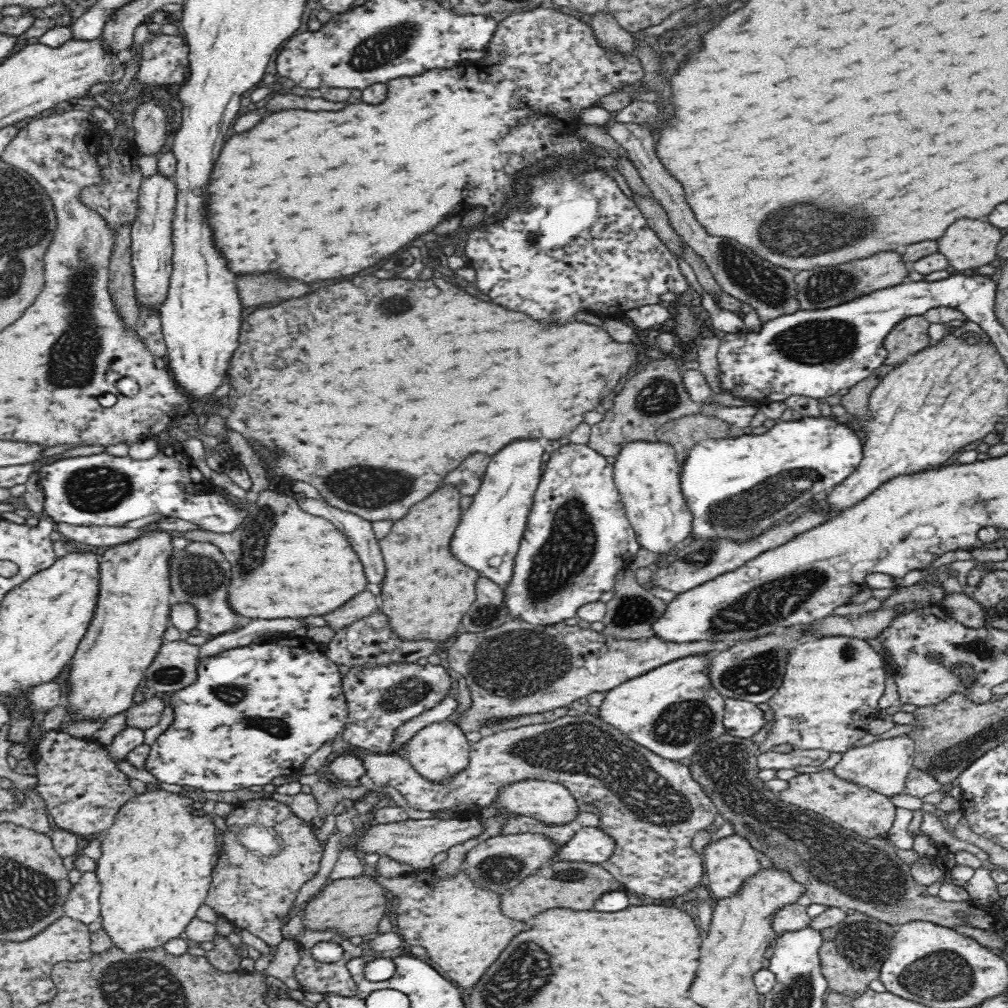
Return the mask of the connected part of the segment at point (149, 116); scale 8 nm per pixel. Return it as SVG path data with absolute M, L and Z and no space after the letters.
M142 101L133 114L132 124L136 132L132 138L136 140L136 154L160 154L168 136L168 118L164 108L153 101Z

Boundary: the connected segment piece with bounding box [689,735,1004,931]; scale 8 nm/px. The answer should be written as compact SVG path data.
M726 735L702 744L702 748L691 756L690 770L706 794L717 806L722 818L732 822L733 832L743 836L762 854L766 854L776 868L789 870L792 878L805 886L805 894L814 904L826 904L843 911L853 908L858 913L878 919L880 922L894 926L907 922L926 921L956 930L960 925L979 928L980 930L998 930L1004 924L1003 915L996 910L989 910L984 905L974 905L968 901L950 902L940 899L938 895L930 895L927 886L918 884L910 875L910 865L903 862L896 853L896 846L884 837L867 839L857 835L850 829L832 822L832 820L814 811L803 809L780 801L777 792L764 787L764 781L756 777L758 774L759 746L750 739L735 738Z

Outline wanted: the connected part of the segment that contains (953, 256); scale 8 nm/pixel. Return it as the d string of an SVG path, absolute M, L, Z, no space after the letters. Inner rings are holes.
M962 218L954 222L938 242L940 252L954 270L970 273L971 269L995 260L1002 237L1000 228L990 222Z

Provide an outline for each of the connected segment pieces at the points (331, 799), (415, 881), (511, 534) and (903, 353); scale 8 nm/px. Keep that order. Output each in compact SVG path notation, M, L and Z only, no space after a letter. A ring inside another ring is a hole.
M317 774L301 775L298 782L311 787L311 794L318 803L318 816L323 819L332 814L334 808L343 800L359 801L367 791L367 788L361 784L356 787L337 788L321 779Z
M431 869L415 870L400 878L388 879L378 875L369 878L380 883L391 895L398 896L398 935L412 946L425 948L425 957L436 962L452 982L458 982L464 988L472 988L510 940L518 932L530 928L530 922L518 922L504 916L500 911L501 895L478 889L462 870L446 880L434 877Z
M534 439L518 440L502 448L502 452L496 452L488 463L473 501L462 511L461 521L450 543L452 554L460 562L478 570L481 576L493 580L503 589L509 586L513 577L515 556L542 476L544 451L542 441Z
M924 315L909 316L896 324L883 342L887 350L885 364L901 364L915 353L930 347L929 325Z

